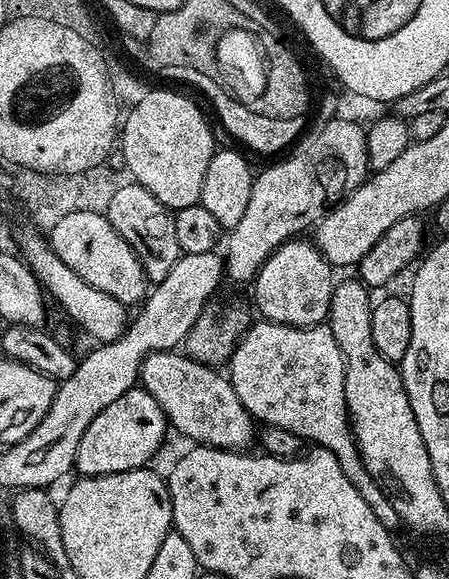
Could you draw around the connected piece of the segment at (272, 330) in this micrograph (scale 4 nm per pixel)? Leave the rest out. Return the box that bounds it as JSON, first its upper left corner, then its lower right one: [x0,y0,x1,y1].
[227,319,401,530]

